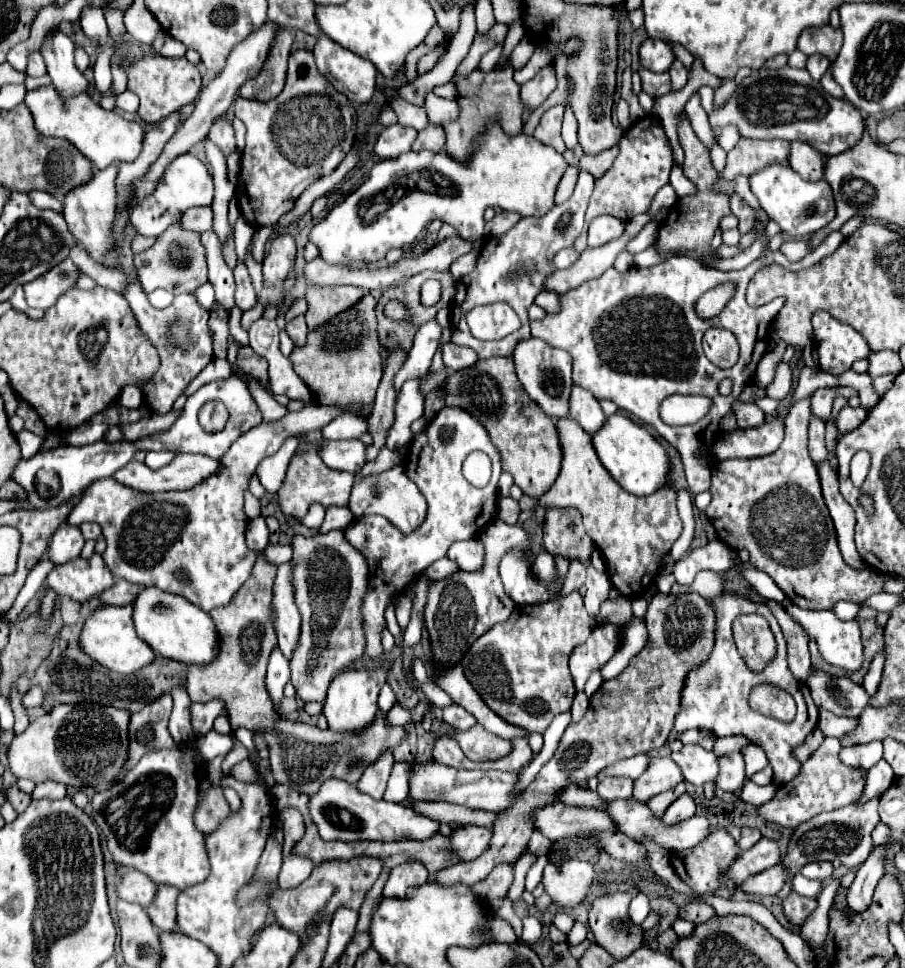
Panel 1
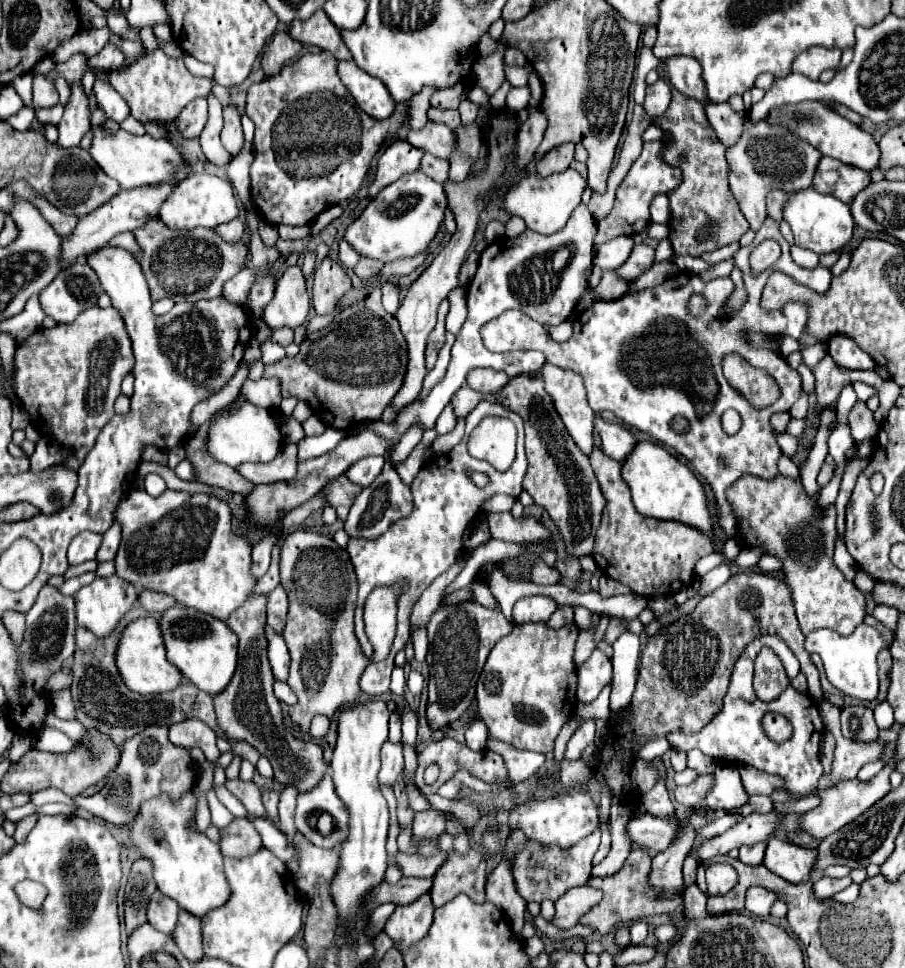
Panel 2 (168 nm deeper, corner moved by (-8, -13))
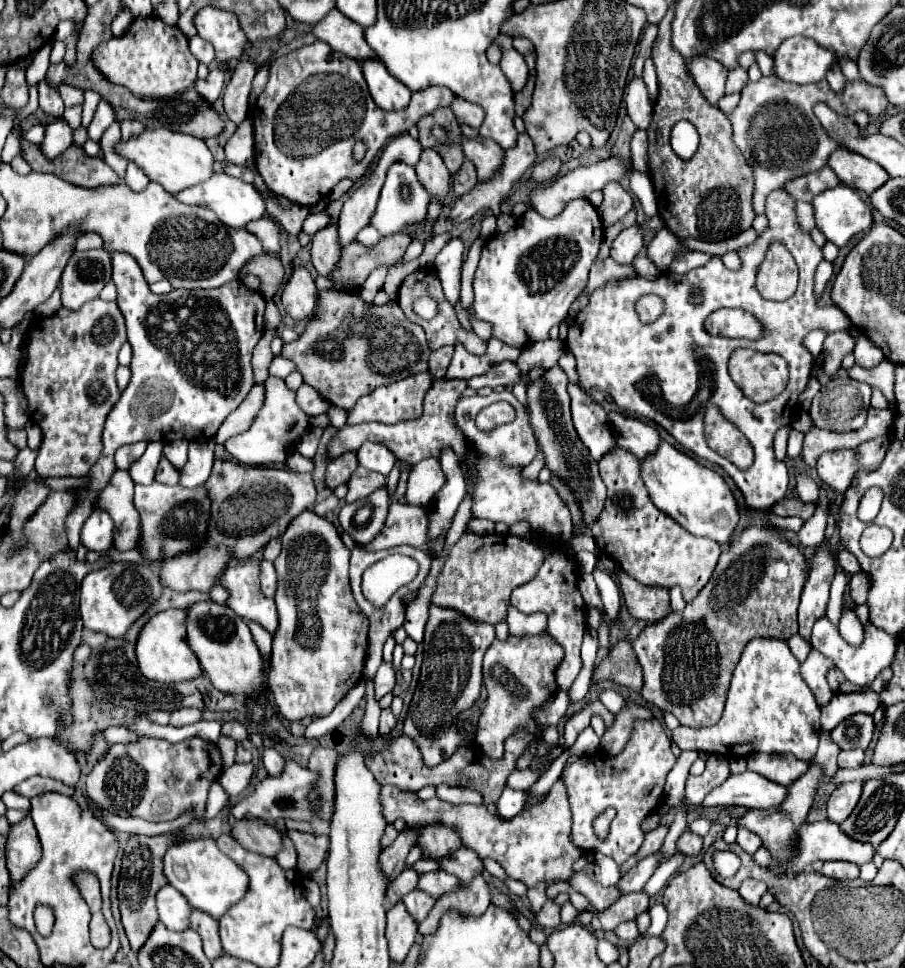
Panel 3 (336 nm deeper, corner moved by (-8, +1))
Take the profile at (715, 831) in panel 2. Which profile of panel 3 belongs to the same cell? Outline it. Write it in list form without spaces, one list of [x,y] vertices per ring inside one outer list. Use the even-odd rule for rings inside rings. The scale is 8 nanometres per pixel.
[[[677,850],[673,856],[669,856],[669,858],[657,868],[657,872],[651,876],[651,880],[649,880],[647,886],[645,886],[645,892],[651,894],[651,896],[655,896],[657,892],[661,892],[661,890],[665,888],[665,884],[673,878],[673,874],[679,872],[683,860],[685,860],[685,854],[683,854],[681,850]]]

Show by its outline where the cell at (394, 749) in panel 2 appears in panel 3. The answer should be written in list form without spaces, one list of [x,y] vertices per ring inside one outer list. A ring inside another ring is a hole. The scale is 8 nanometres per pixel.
[[[389,708],[383,710],[383,712],[381,712],[381,720],[379,720],[379,736],[381,736],[381,738],[391,738],[391,734],[393,734],[393,730],[395,730],[395,724],[397,724],[397,720],[395,720],[395,716],[391,714],[391,710],[389,710]]]

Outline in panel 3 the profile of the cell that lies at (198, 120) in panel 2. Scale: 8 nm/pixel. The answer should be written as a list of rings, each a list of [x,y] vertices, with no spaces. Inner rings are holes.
[[[213,66],[207,80],[197,80],[195,82],[195,90],[197,94],[207,102],[207,104],[215,104],[215,100],[221,94],[223,88],[223,80],[225,80],[225,72],[221,70],[221,66]]]

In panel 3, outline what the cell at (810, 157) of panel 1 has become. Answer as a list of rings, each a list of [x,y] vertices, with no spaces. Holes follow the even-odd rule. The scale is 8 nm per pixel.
[[[837,148],[829,156],[827,166],[835,172],[835,176],[845,186],[851,186],[853,190],[861,190],[865,194],[871,194],[873,190],[883,186],[883,182],[887,182],[889,176],[879,164],[845,148]]]

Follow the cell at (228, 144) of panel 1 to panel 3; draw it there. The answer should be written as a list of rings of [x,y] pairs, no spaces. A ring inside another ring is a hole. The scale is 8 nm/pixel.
[[[239,60],[229,84],[223,90],[223,108],[227,118],[233,124],[241,124],[247,114],[247,98],[251,92],[253,76],[257,74],[257,66],[251,60]]]

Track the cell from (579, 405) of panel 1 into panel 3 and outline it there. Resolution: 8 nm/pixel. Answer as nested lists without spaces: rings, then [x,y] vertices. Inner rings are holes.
[[[611,412],[609,420],[611,420],[613,430],[617,434],[617,444],[621,448],[629,450],[631,454],[635,454],[637,458],[651,454],[661,442],[657,428],[649,426],[647,422],[643,422],[639,418]]]

